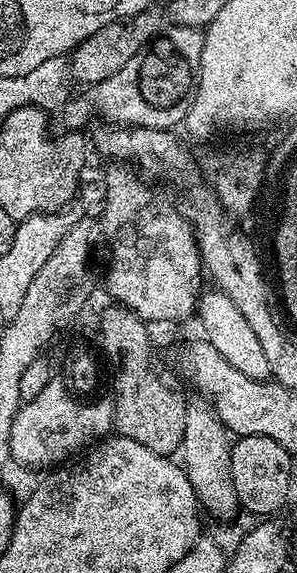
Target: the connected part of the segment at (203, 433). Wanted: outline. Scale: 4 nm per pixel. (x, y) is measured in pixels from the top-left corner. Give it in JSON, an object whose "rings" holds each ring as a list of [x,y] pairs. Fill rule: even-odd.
{"rings":[[[198,396],[187,398],[185,408],[185,436],[181,440],[178,453],[183,454],[181,465],[189,484],[193,484],[193,492],[199,505],[215,518],[231,518],[240,513],[241,507],[237,500],[237,492],[233,488],[231,475],[231,443],[233,435],[227,425],[215,415],[205,399]]]}

